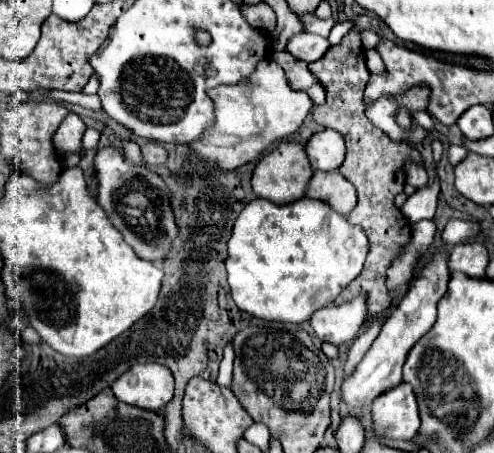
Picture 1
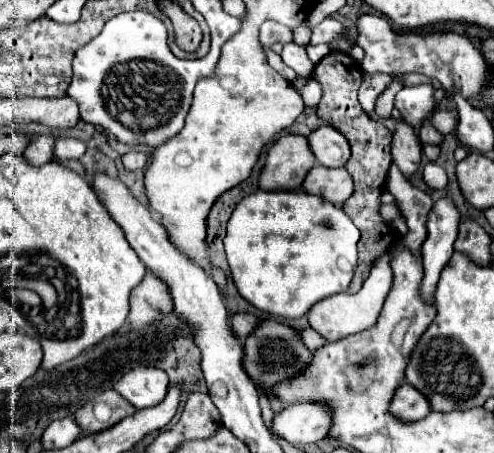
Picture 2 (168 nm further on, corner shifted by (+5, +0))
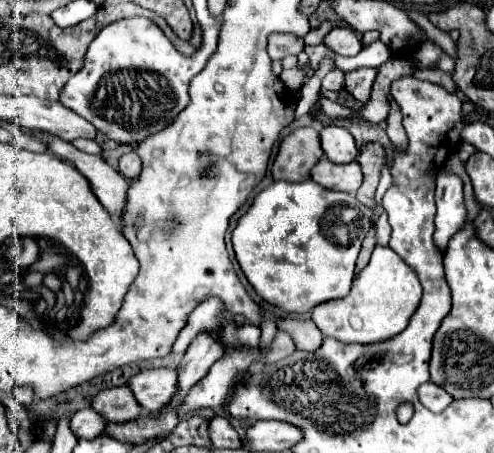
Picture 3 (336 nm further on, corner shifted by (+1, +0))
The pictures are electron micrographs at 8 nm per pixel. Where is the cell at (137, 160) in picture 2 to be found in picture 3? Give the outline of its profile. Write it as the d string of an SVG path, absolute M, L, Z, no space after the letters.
M135 151L123 155L123 157L119 159L119 171L121 171L127 179L139 177L139 173L141 173L141 157L139 157Z

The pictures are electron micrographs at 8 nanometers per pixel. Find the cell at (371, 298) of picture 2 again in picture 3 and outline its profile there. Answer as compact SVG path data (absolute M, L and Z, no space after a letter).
M377 245L373 255L359 273L351 293L343 299L331 299L313 309L313 321L325 337L335 337L343 343L375 343L401 333L421 299L419 279L391 247Z

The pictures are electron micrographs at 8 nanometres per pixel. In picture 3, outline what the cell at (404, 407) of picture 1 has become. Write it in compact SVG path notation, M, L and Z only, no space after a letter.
M427 381L427 383L423 383L423 385L419 387L419 401L421 401L421 405L427 407L429 411L441 413L453 399L451 399L451 395L449 395L443 387Z

